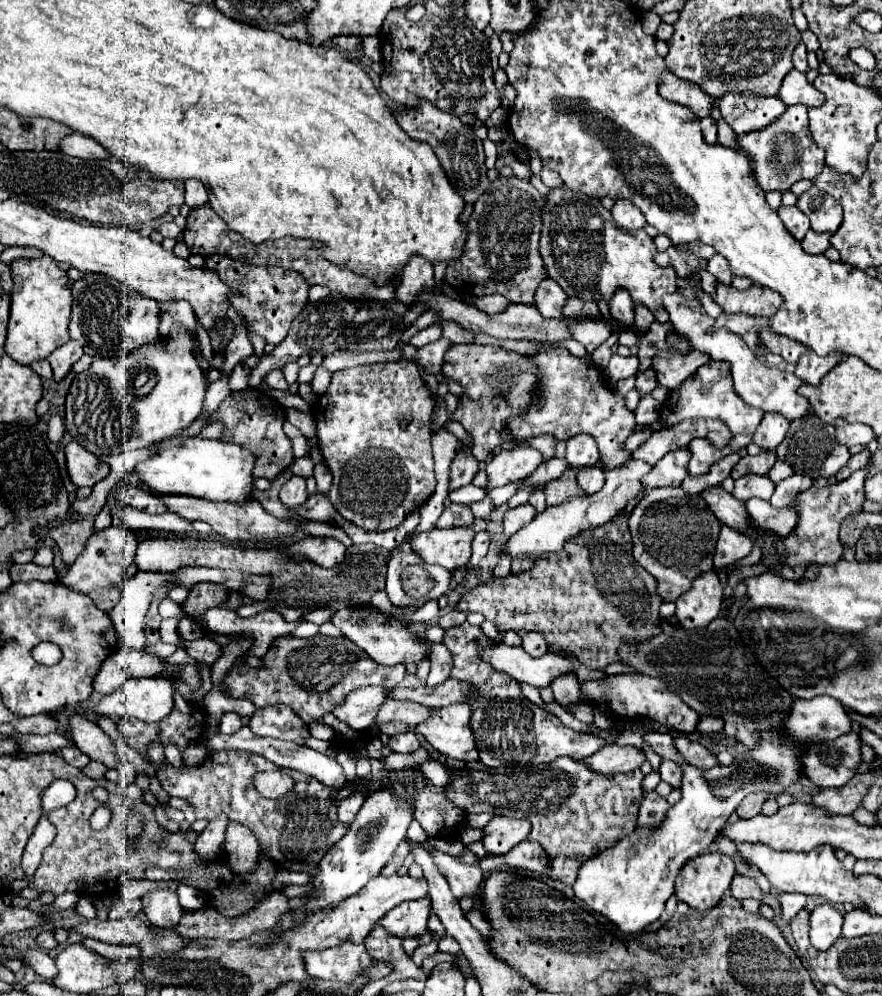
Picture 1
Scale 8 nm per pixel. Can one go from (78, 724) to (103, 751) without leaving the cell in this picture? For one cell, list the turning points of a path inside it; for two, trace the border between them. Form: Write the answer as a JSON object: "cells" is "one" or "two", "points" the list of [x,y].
{"cells":"one","points":[[103,748]]}

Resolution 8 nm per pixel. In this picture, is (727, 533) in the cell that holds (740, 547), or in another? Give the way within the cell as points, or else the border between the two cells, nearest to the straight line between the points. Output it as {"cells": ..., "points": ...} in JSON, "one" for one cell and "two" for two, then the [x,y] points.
{"cells":"one","points":[[734,541]]}

